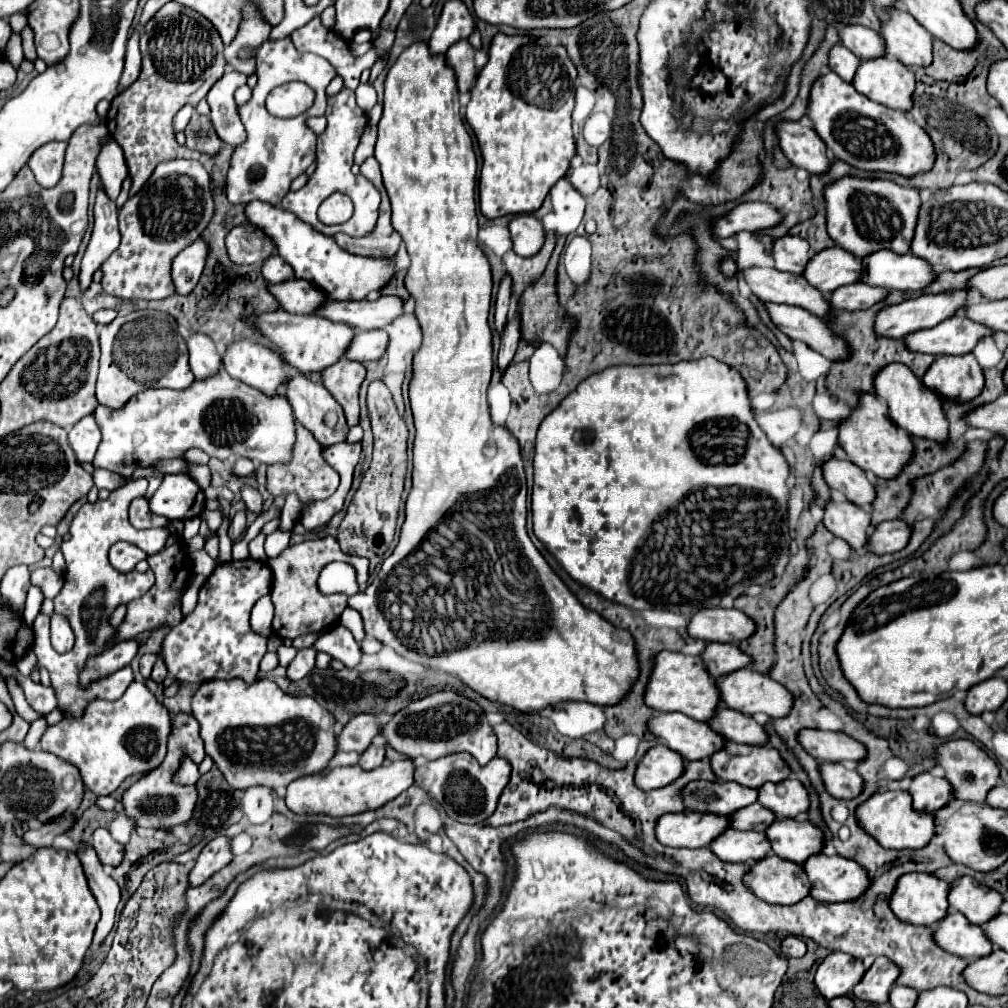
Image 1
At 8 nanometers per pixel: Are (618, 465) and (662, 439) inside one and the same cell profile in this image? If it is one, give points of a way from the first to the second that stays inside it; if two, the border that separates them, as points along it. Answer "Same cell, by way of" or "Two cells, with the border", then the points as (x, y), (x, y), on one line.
Same cell, by way of (649, 470)

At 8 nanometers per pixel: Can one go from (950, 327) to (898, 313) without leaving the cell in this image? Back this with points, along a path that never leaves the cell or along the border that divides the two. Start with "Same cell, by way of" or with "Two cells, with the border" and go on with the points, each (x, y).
Two cells, with the border (902, 339), (908, 333), (912, 334), (923, 328), (937, 326), (945, 318), (950, 318), (957, 313)

